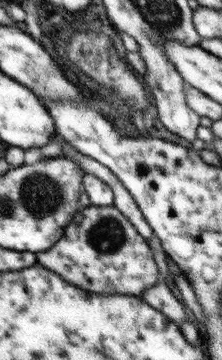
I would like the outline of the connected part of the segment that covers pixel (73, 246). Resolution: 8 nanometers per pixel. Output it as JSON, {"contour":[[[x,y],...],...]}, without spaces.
{"contour":[[[112,206],[81,207],[65,226],[64,236],[52,249],[36,253],[37,263],[59,274],[66,282],[88,292],[125,294],[135,297],[160,280],[152,249],[136,227]]]}

